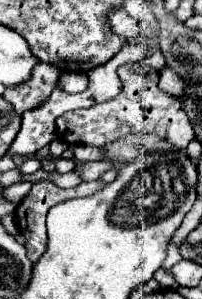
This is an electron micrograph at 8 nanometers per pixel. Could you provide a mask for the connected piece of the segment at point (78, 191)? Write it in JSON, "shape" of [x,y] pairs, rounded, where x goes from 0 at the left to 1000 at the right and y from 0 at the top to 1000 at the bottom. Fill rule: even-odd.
{"shape":[[[188,605],[158,619],[149,645],[99,672],[89,712],[79,712],[79,746],[109,786],[129,793],[129,833],[139,833],[139,866],[178,880],[238,813],[228,813],[228,712],[257,686],[366,666],[366,659],[436,659],[515,625],[515,605],[446,605],[446,612],[396,612],[356,632],[297,632],[287,619],[248,605]]]}

